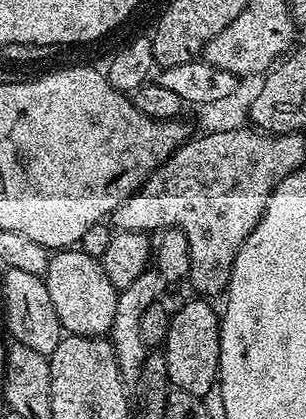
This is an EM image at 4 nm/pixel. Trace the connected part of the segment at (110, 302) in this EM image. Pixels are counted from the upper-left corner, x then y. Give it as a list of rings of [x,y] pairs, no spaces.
[[[72,246],[56,251],[51,257],[45,277],[53,310],[61,322],[64,333],[73,336],[106,337],[113,326],[113,314],[117,314],[119,289],[109,282],[100,257],[85,254],[82,247]]]

